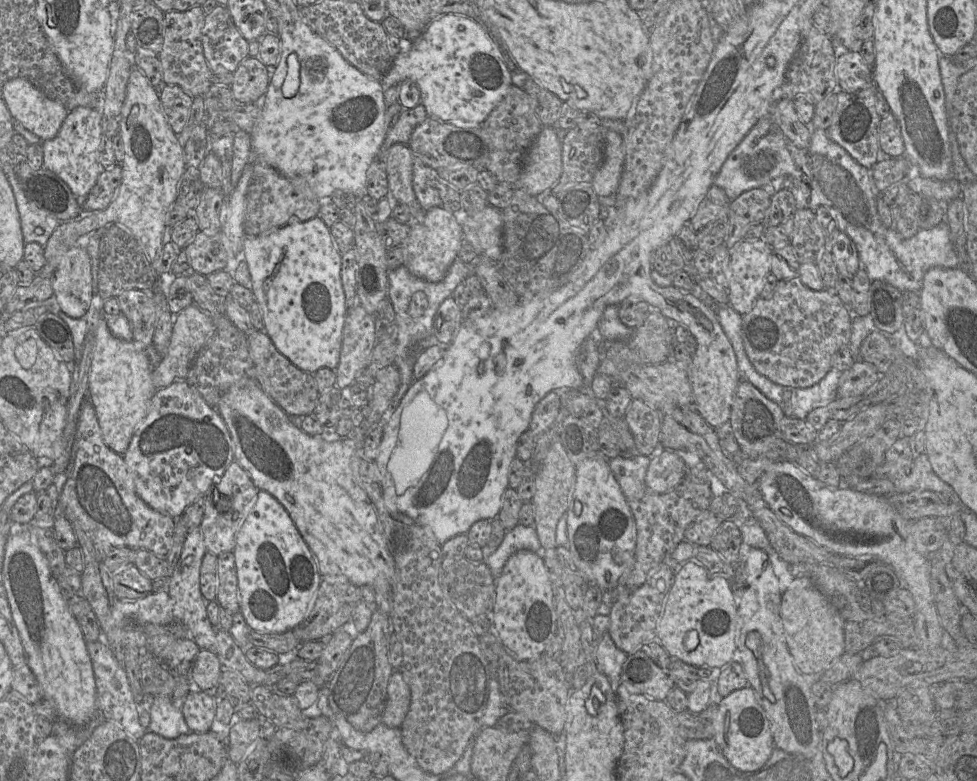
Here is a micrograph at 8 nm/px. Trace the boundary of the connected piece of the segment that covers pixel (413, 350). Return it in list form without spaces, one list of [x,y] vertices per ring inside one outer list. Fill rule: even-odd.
[[[457,258],[448,269],[445,277],[439,282],[428,282],[413,275],[405,265],[388,272],[387,298],[392,302],[395,311],[395,323],[398,327],[396,355],[394,365],[400,374],[398,396],[394,402],[397,406],[414,381],[413,367],[419,354],[426,348],[436,345],[432,335],[433,320],[441,303],[452,296],[455,288],[469,275],[474,274],[474,267]]]

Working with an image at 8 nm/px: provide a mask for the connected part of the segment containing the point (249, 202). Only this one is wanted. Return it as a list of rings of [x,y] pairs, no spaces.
[[[255,158],[246,193],[245,235],[258,236],[273,232],[288,223],[310,220],[318,216],[321,202],[304,180],[290,179]]]

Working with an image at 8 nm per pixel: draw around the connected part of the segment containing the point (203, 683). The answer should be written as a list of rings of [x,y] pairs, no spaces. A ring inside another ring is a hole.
[[[201,649],[194,659],[188,677],[194,688],[212,693],[219,684],[221,671],[222,665],[217,656]]]

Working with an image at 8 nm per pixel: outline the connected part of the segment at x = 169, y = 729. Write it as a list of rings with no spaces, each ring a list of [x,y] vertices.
[[[156,697],[150,700],[148,712],[150,723],[146,730],[149,732],[166,739],[175,739],[191,732],[185,722],[180,702]]]

